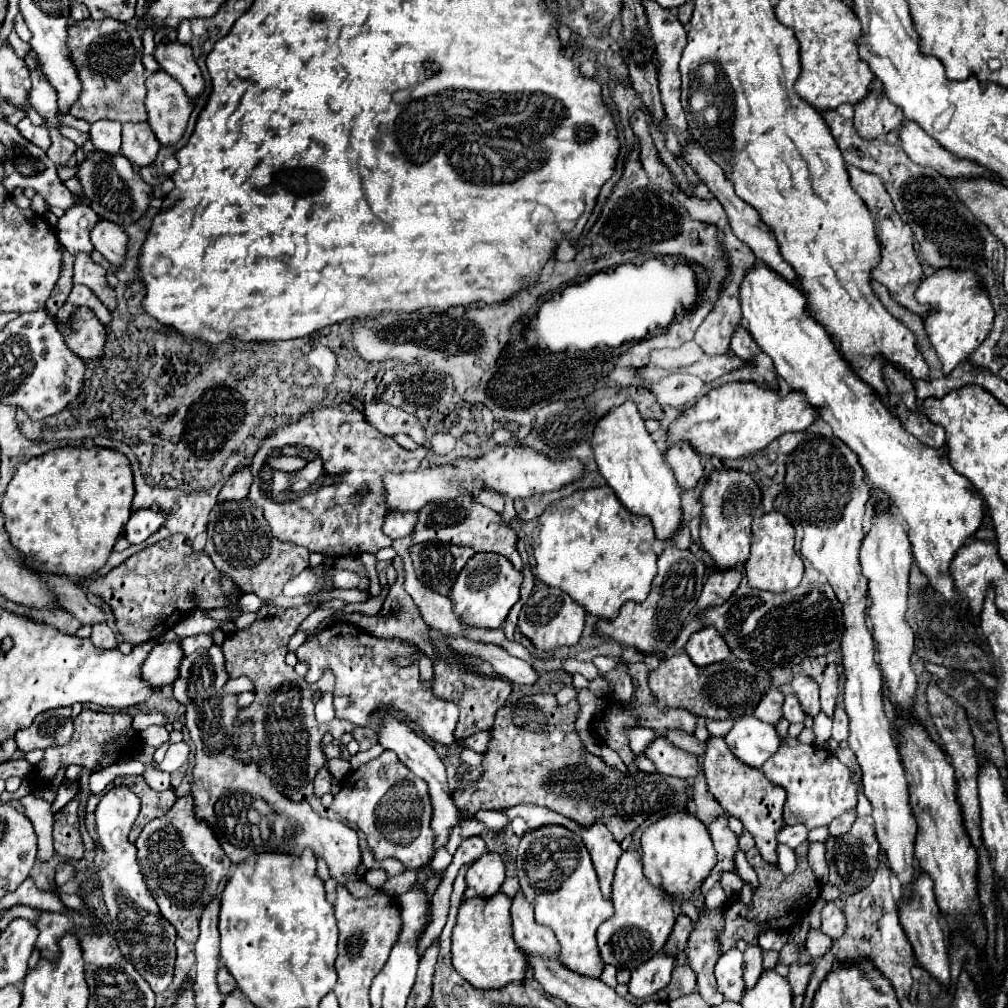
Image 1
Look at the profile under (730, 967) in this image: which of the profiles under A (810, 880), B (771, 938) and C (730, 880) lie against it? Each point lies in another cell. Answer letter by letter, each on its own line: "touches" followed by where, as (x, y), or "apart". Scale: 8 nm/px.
A: touches (728, 949)
B: apart
C: apart

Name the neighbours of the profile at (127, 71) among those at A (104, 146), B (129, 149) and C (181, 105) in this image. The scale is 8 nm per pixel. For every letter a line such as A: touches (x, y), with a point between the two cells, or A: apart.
A: touches (107, 119)
B: touches (134, 123)
C: touches (145, 98)

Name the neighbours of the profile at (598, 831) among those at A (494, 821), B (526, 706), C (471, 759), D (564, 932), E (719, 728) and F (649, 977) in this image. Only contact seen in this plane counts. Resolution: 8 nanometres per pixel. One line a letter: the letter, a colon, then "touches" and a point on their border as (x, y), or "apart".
A: apart
B: touches (603, 825)
C: apart
D: touches (593, 867)
E: apart
F: apart

